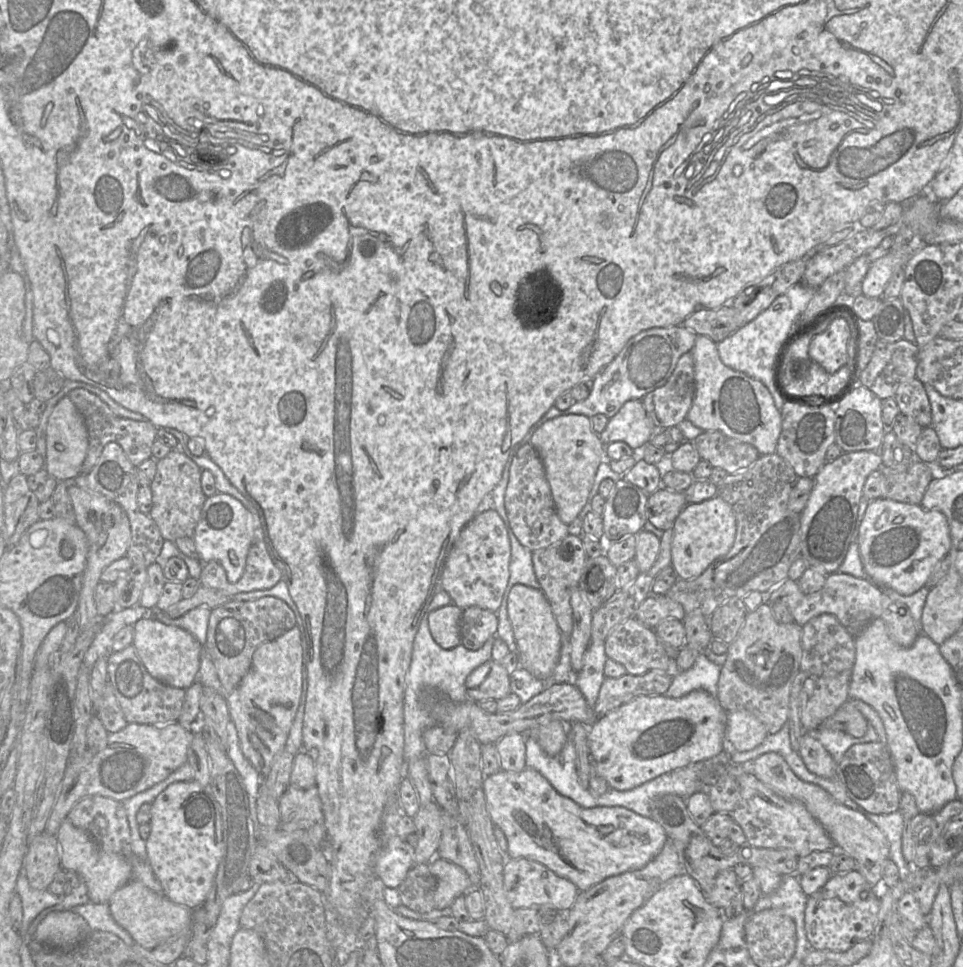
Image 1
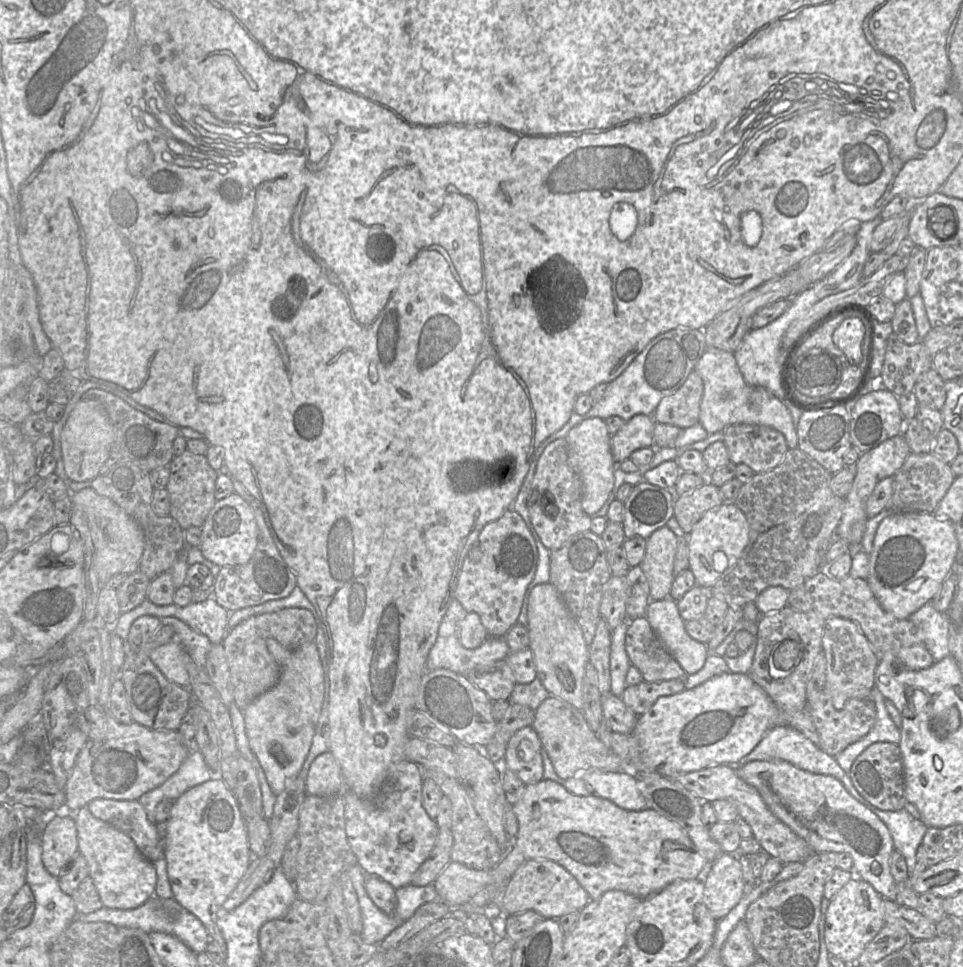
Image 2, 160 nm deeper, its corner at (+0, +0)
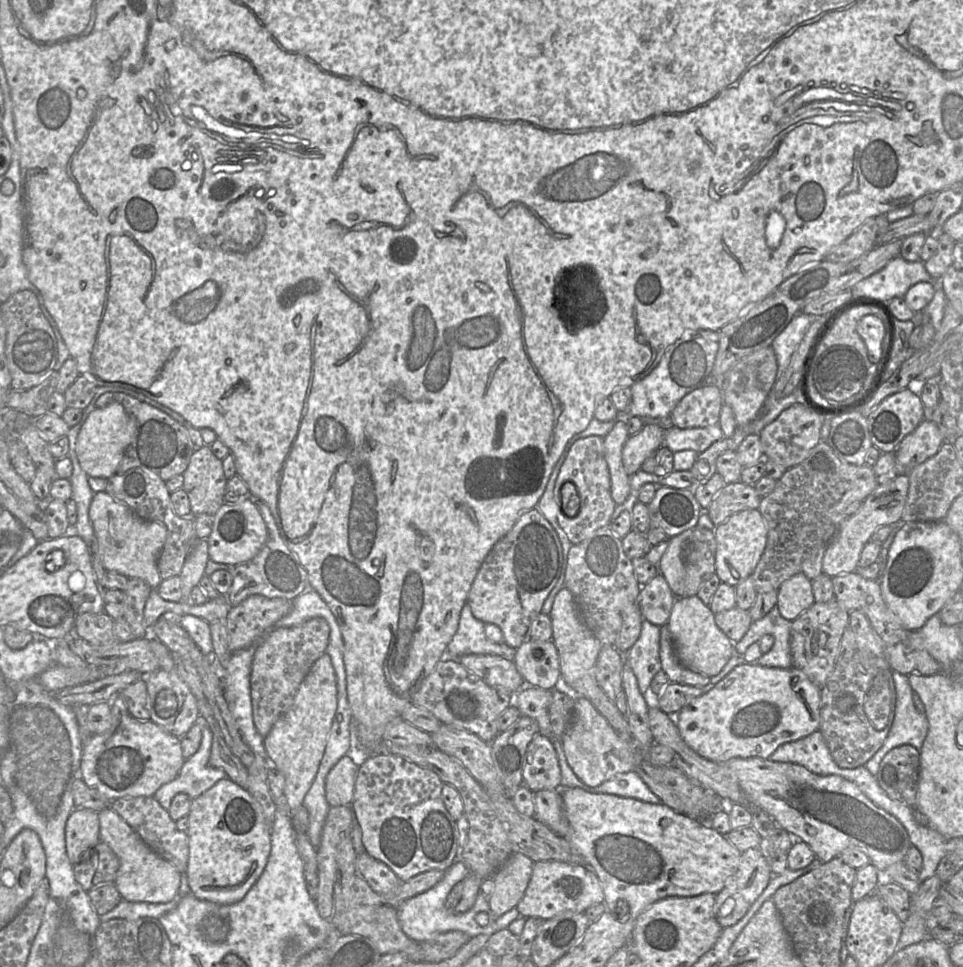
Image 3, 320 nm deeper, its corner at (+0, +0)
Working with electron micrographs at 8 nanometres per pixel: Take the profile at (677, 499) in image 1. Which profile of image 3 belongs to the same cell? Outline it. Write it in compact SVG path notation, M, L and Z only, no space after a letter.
M729 483L714 496L710 506L704 511L713 524L719 525L737 512L758 509L762 497L753 485Z

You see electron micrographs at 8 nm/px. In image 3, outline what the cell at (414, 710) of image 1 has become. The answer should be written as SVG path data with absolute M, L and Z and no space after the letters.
M465 604L460 613L456 633L447 646L447 656L458 659L463 655L496 655L513 660L515 649L504 642L492 642L485 635L485 623L476 619Z

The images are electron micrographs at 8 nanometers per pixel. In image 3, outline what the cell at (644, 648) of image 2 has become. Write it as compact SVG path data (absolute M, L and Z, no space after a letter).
M660 626L660 630L659 656L661 671L667 675L670 682L678 682L697 687L708 686L708 684L710 684L710 680L708 680L707 676L689 669L679 660L667 626Z

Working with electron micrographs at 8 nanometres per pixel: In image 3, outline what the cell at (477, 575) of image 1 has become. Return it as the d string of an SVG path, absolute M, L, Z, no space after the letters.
M537 508L531 509L520 515L512 529L488 553L471 585L466 604L476 619L497 625L503 633L503 642L516 649L528 639L532 621L541 613L560 576L564 576L565 566L566 555L559 533Z

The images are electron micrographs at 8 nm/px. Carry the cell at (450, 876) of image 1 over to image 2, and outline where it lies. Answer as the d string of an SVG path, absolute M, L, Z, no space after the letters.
M544 778L538 783L525 785L523 788L519 789L516 794L510 794L509 802L512 803L513 811L518 820L518 833L513 841L513 845L510 851L504 854L501 861L496 866L488 870L476 870L467 867L462 863L451 861L433 882L433 886L438 895L438 900L444 902L450 908L469 902L477 892L483 888L486 888L487 886L504 886L504 884L511 878L515 871L526 860L529 859L548 859L557 862L577 879L579 884L587 891L591 900L600 898L605 892L609 890L620 890L640 899L645 899L657 891L665 888L667 885L680 879L698 879L704 883L704 880L712 864L708 863L707 860L698 852L690 838L677 823L667 819L652 809L642 811L628 811L620 808L607 799L595 796L574 795L570 793L563 785L553 780Z

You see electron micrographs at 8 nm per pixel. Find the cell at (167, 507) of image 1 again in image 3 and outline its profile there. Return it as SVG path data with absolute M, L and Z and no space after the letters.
M204 445L192 454L183 478L182 489L188 495L192 516L214 516L224 504L227 478L222 460Z

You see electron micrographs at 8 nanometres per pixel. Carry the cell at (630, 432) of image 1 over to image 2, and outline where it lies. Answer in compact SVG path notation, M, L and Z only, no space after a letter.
M637 414L611 436L611 453L614 461L620 462L630 458L633 451L653 446L655 420L652 416Z

